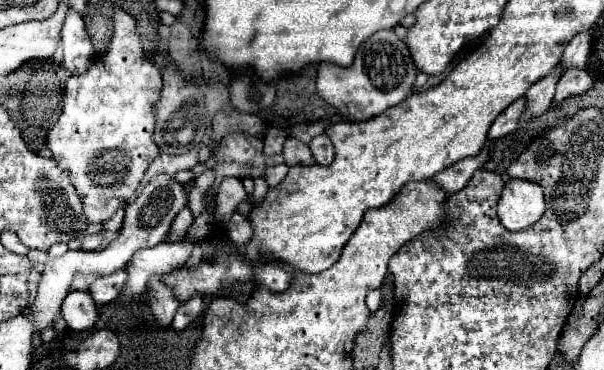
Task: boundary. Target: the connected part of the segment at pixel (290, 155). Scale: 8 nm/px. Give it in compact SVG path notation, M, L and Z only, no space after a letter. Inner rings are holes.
M288 138L284 144L284 162L288 166L312 166L314 158L304 142L300 142L298 138Z

